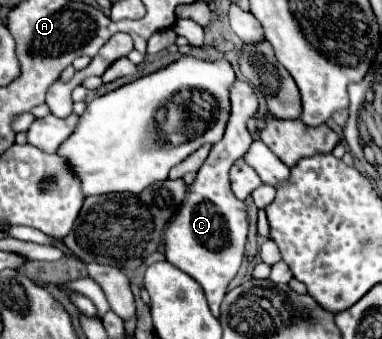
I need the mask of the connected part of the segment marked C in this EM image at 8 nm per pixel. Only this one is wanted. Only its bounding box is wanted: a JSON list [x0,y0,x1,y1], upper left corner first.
[165,82,259,316]

